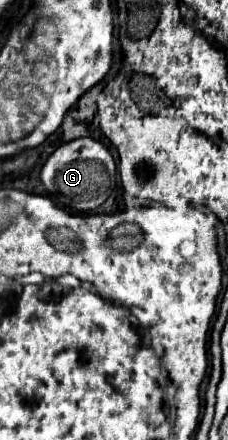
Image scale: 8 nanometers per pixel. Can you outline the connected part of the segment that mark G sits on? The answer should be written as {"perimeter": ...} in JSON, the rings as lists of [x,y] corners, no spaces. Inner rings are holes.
{"perimeter":[[[81,137],[57,147],[41,169],[41,183],[53,199],[57,199],[65,209],[85,213],[103,205],[113,193],[117,169],[111,151],[97,139]]]}

